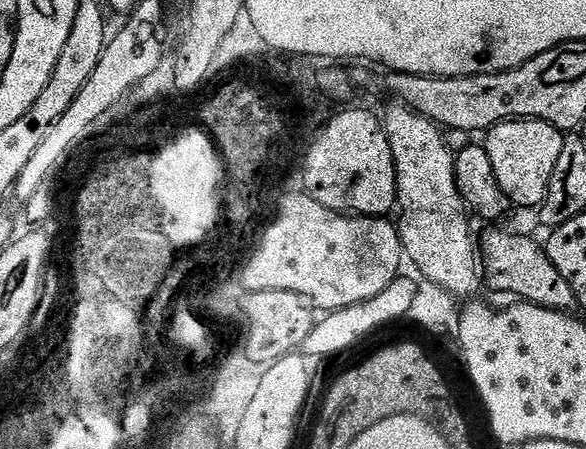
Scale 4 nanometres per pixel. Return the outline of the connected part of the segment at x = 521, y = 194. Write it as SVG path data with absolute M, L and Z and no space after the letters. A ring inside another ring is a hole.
M513 120L493 126L487 131L485 138L488 139L483 139L484 151L490 156L494 176L502 192L506 192L509 203L513 207L539 208L546 200L546 192L550 188L550 176L554 176L558 155L562 152L562 144L565 140L562 131L548 122Z

